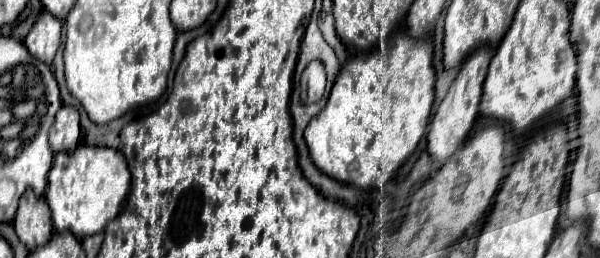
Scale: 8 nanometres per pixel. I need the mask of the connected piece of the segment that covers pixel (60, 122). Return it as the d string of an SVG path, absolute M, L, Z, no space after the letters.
M63 105L59 109L59 113L55 115L55 123L51 127L51 135L49 135L51 149L55 153L57 151L71 151L79 145L79 137L81 137L79 113L75 107Z

